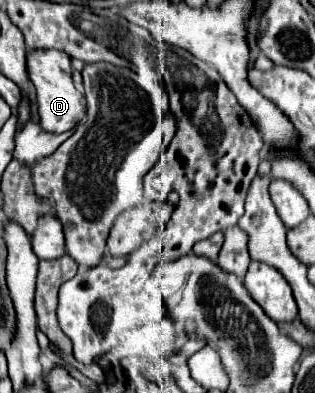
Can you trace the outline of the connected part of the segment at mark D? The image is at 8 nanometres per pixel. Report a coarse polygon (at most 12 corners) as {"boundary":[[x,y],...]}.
{"boundary":[[29,50],[39,124],[67,132],[85,118],[71,58]]}

